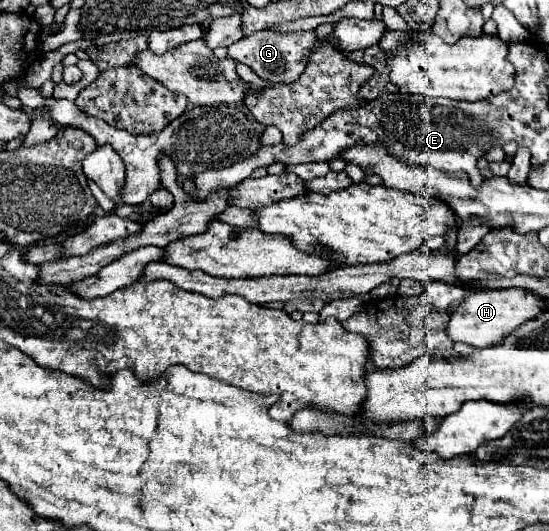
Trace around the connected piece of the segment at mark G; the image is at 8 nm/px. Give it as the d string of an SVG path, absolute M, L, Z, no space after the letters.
M258 30L250 36L240 38L228 48L228 56L250 66L262 80L272 80L276 84L280 82L294 82L304 72L304 66L308 62L308 54L314 48L314 34L312 32L274 32L274 30Z

